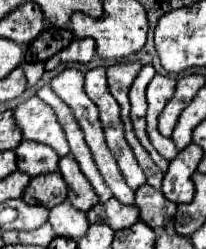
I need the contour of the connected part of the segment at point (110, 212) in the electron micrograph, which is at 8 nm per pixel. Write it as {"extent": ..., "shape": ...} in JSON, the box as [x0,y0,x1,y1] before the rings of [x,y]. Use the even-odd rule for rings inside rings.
{"extent":[104,198,140,230],"shape":[[[110,198],[104,204],[104,222],[114,228],[114,230],[122,230],[122,228],[130,228],[132,224],[136,224],[140,218],[138,208],[132,204],[120,204],[120,200]]]}

